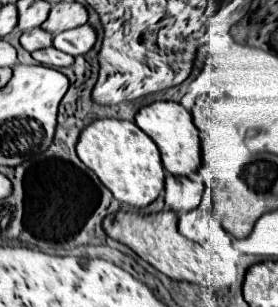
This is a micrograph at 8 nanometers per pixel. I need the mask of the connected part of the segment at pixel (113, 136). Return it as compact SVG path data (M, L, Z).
M100 119L90 123L76 145L76 153L80 161L92 169L98 179L110 189L114 199L132 207L148 207L164 189L166 171L160 163L156 143L140 131L138 125L132 121L120 119Z

